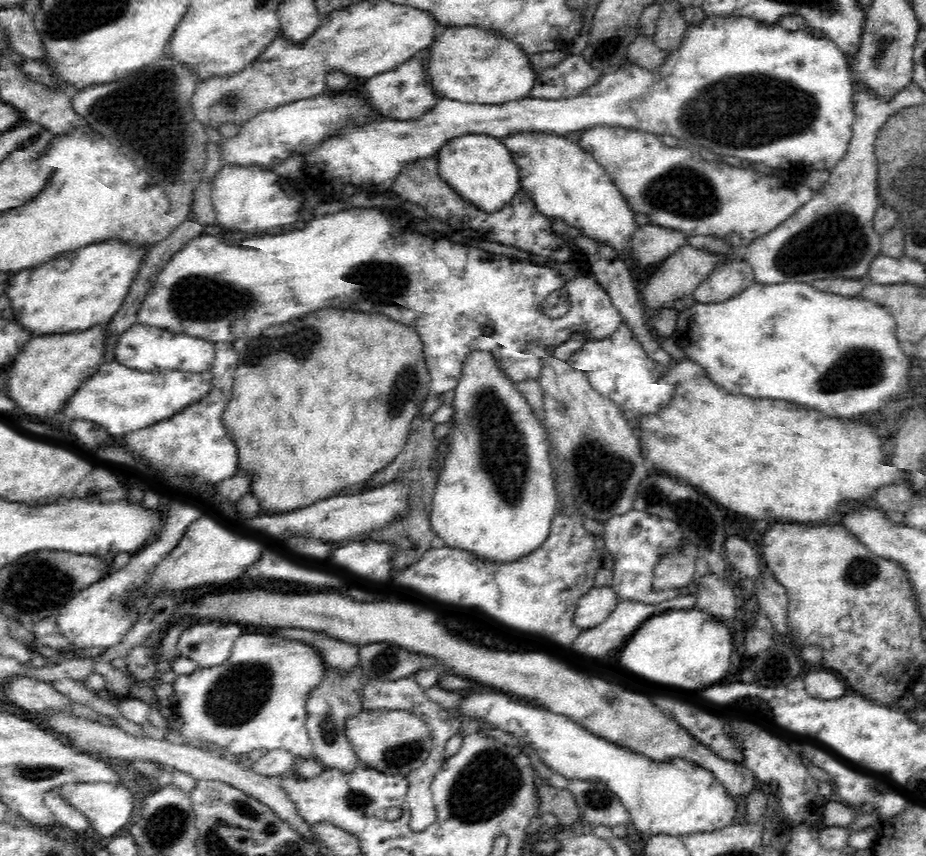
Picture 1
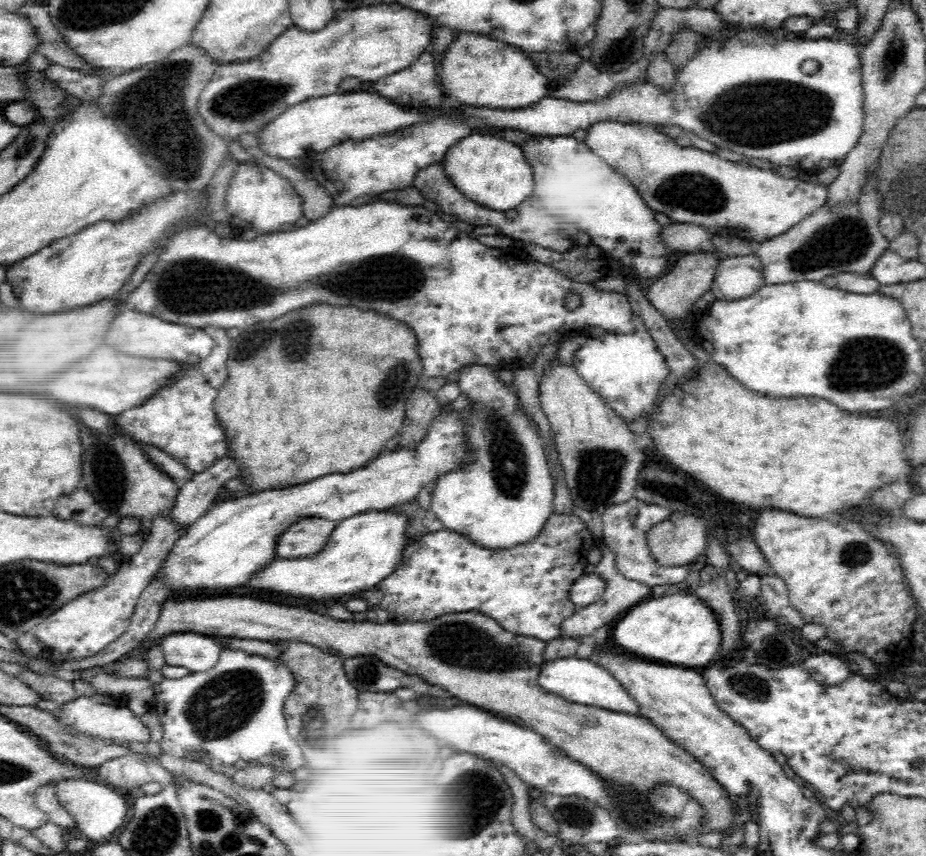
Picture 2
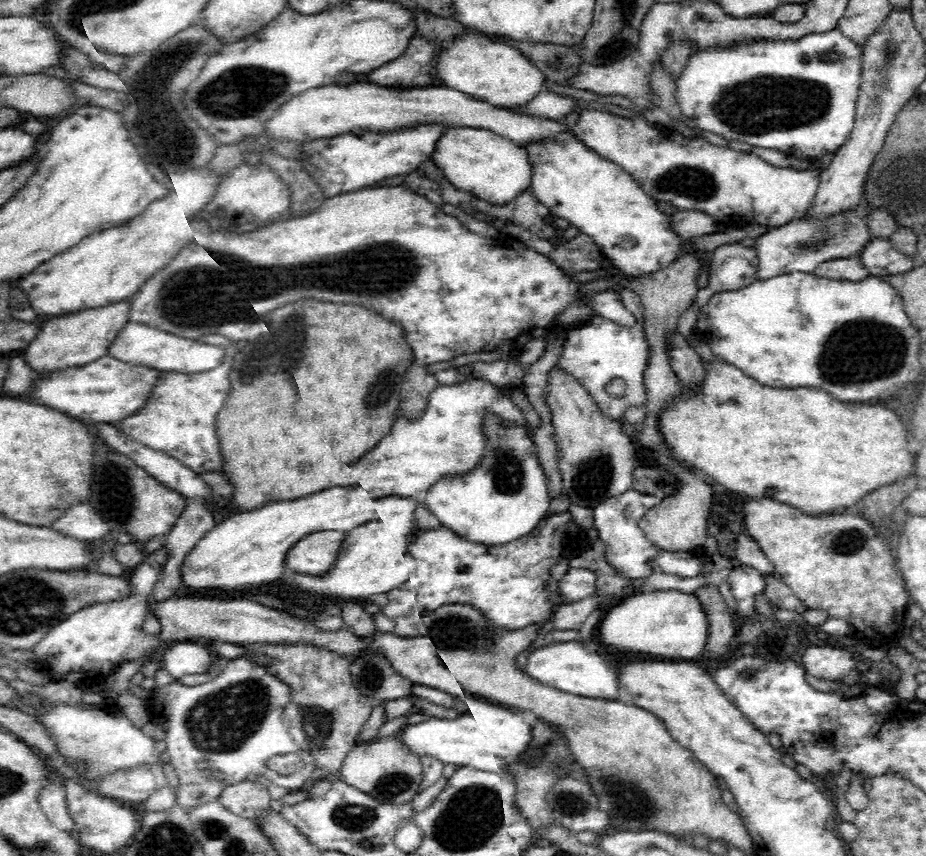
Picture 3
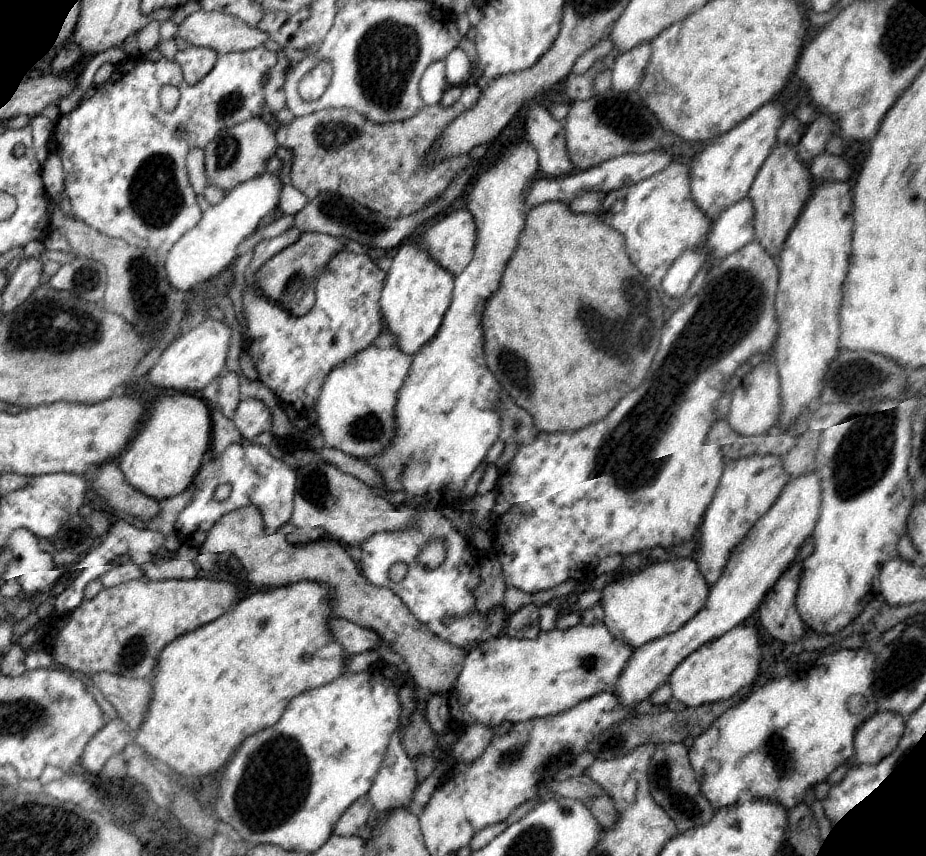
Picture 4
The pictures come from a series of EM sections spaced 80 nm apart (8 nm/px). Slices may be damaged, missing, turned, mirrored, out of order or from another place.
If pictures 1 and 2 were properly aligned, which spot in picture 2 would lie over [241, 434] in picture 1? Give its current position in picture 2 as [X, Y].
[238, 415]

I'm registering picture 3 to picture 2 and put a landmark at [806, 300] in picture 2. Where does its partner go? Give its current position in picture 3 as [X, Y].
[801, 290]

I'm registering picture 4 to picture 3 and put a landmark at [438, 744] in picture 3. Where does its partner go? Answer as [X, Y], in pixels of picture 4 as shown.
[234, 216]

